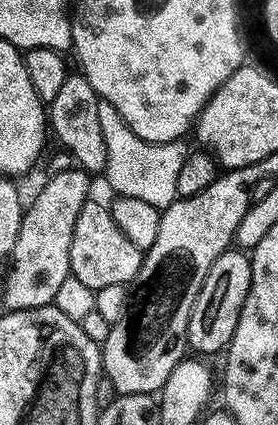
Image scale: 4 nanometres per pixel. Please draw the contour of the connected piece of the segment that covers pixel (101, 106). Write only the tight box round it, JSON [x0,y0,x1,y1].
[97,101,187,208]

